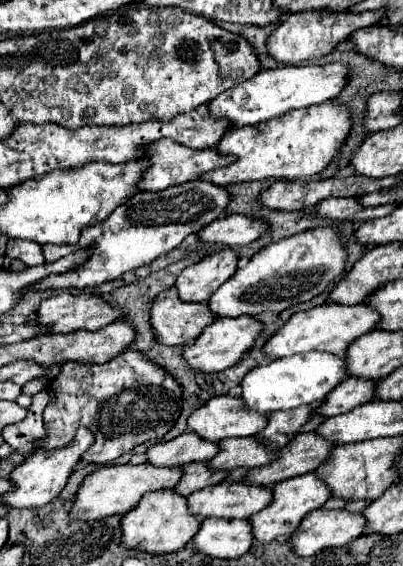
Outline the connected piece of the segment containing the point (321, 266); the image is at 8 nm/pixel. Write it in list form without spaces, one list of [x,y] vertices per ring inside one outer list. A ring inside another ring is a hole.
[[[319,226],[283,238],[259,250],[243,268],[239,268],[211,298],[209,308],[217,316],[255,316],[267,310],[281,312],[289,306],[309,302],[315,296],[329,292],[345,272],[347,250],[341,244],[337,226]]]

